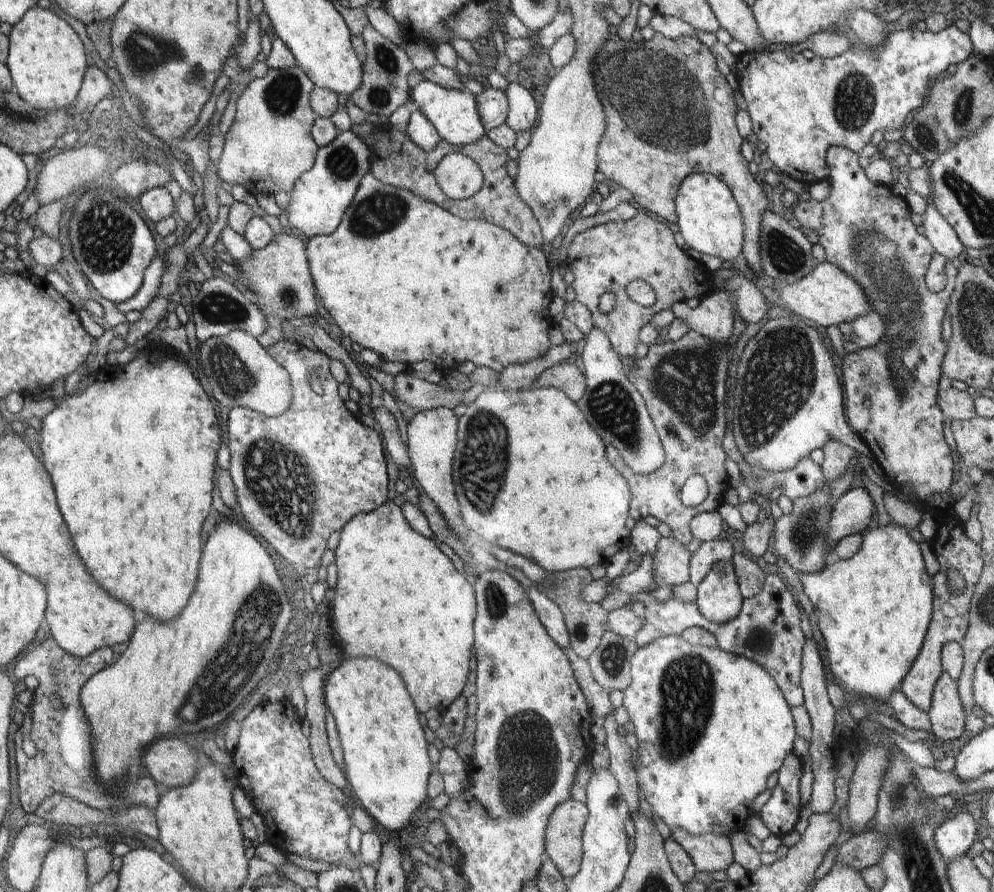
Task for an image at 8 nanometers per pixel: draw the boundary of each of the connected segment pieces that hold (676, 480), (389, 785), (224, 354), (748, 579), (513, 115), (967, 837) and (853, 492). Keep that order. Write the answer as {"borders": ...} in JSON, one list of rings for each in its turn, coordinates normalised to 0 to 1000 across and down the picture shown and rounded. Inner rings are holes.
{"borders":[[[[694,369],[684,381],[654,387],[648,401],[638,404],[631,422],[646,443],[669,507],[667,519],[658,529],[639,530],[616,497],[609,499],[610,513],[632,539],[635,549],[633,578],[640,584],[657,578],[663,585],[670,585],[676,602],[688,613],[697,604],[694,584],[701,576],[722,572],[733,545],[728,526],[731,511],[727,503],[731,462],[728,433],[735,400],[732,389],[720,387]],[[698,533],[706,534],[711,540],[711,557],[702,567],[689,568],[684,550],[690,537]]],[[[356,738],[344,742],[342,747],[336,744],[334,749],[325,772],[327,790],[337,805],[343,827],[348,854],[347,871],[355,883],[355,890],[362,897],[362,902],[375,919],[392,933],[400,933],[412,924],[414,913],[421,910],[423,902],[430,897],[429,881],[436,862],[430,840],[432,833],[421,806],[421,795],[400,753],[382,740]]],[[[234,370],[222,378],[213,378],[201,388],[201,414],[204,428],[213,435],[213,442],[220,453],[227,457],[247,456],[267,464],[269,467],[282,466],[293,454],[295,435],[290,417],[284,413],[251,372]]],[[[738,619],[735,633],[738,636],[740,652],[748,672],[761,668],[770,654],[770,643],[757,627],[747,619]]],[[[511,93],[508,102],[512,124],[508,139],[518,149],[534,147],[540,138],[542,115],[523,93]]],[[[963,909],[960,918],[948,922],[940,932],[941,952],[952,964],[970,960],[983,943],[982,933],[978,914]]],[[[869,546],[855,547],[843,558],[838,567],[832,598],[834,620],[830,630],[835,632],[839,628],[837,614],[844,605],[859,598],[868,599],[873,594],[879,576],[879,562]]]]}

